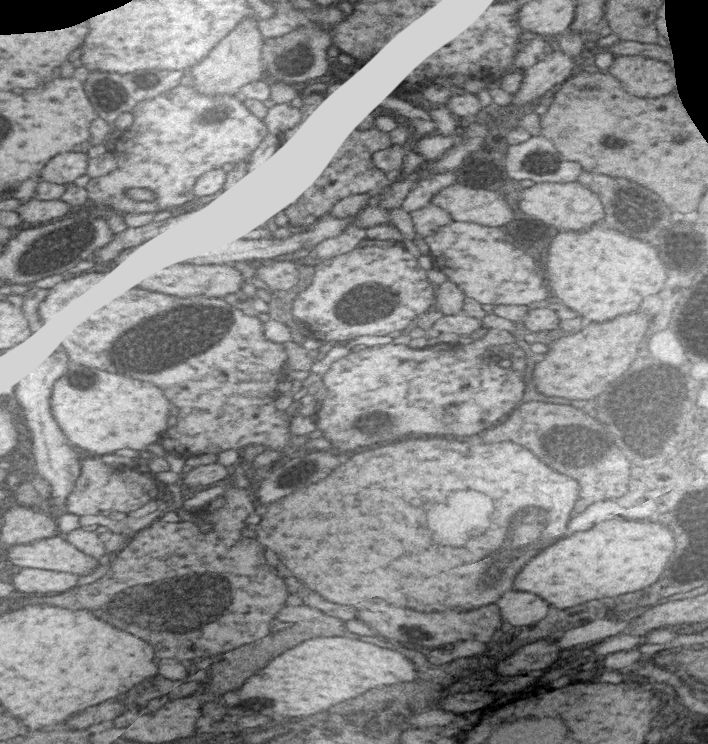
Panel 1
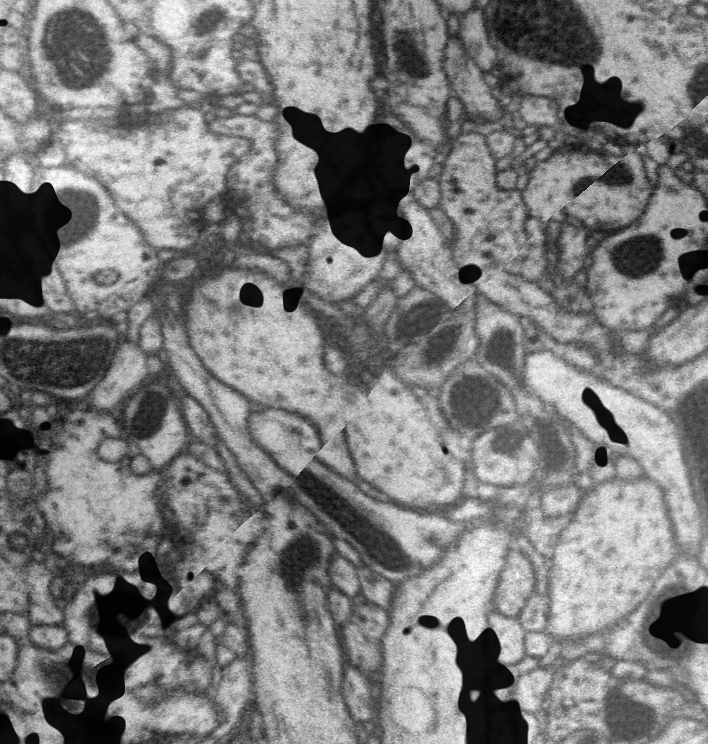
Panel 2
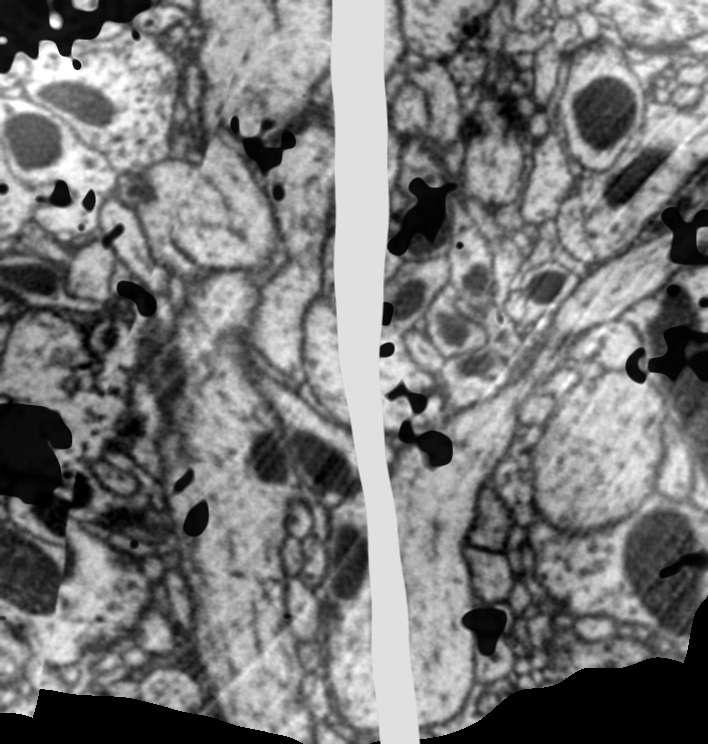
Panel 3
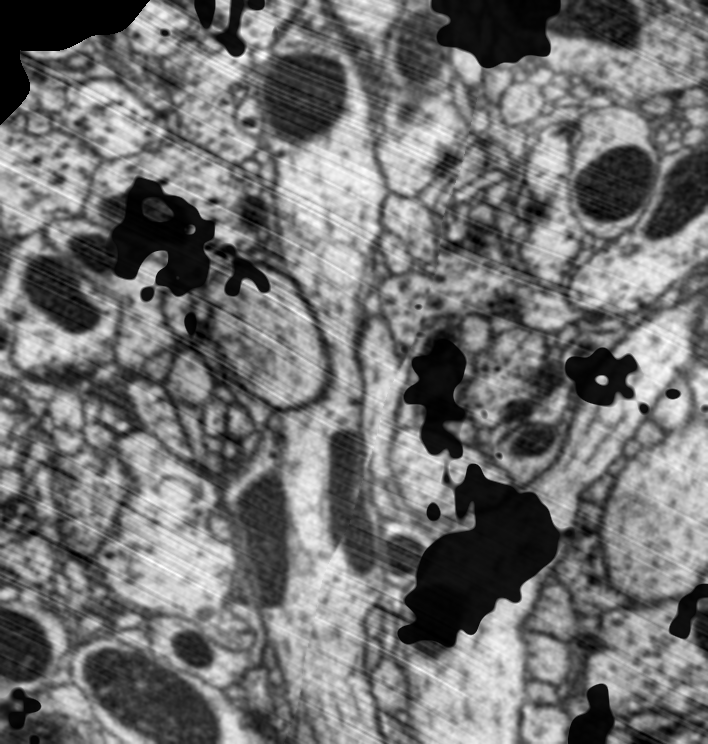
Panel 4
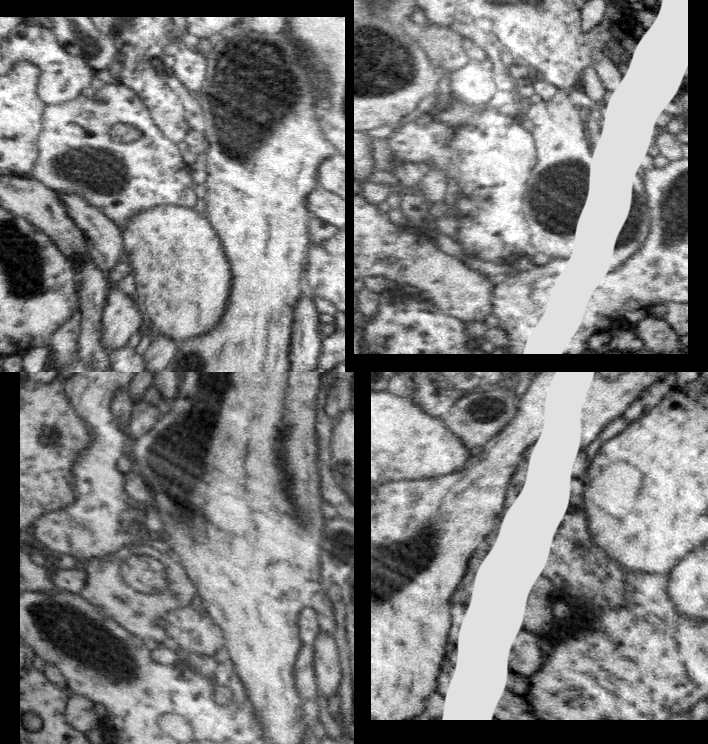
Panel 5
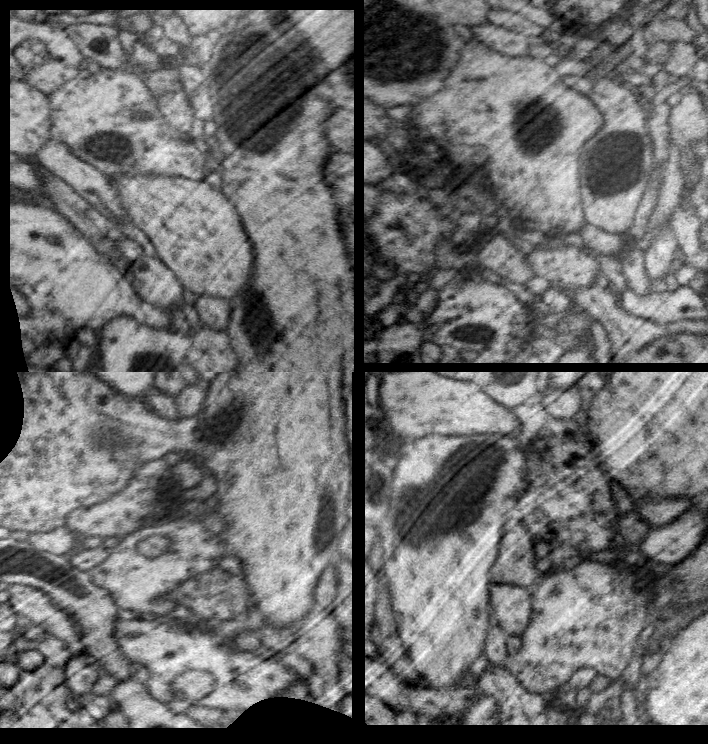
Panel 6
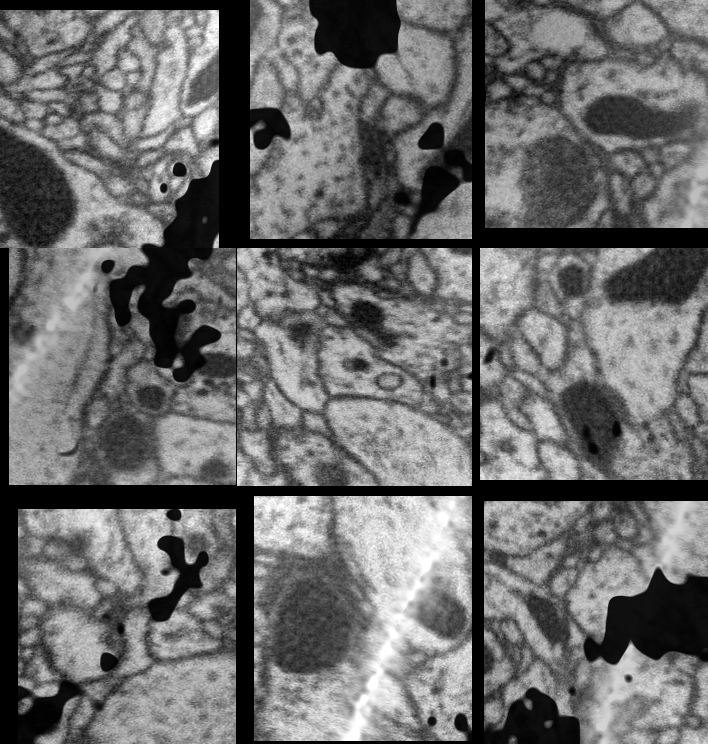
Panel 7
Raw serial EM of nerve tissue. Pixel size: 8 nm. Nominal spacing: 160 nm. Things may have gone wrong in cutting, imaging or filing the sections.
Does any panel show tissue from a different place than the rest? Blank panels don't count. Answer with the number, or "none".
1

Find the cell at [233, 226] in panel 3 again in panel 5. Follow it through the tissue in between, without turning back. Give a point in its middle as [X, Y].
[179, 262]

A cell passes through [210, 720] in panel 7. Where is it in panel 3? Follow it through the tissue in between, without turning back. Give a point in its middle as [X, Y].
[604, 446]

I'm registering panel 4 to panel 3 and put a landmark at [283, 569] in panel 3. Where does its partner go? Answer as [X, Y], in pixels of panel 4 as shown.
[371, 660]

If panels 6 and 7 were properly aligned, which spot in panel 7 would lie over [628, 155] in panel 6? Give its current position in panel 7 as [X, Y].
[125, 232]

